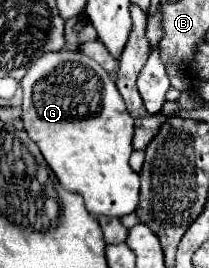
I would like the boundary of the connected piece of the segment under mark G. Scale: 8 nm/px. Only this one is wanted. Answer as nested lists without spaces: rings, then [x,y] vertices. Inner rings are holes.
[[[61,49],[57,53],[41,55],[21,81],[23,89],[23,123],[27,135],[41,149],[47,165],[53,169],[59,185],[67,191],[77,191],[85,199],[91,215],[121,217],[133,213],[139,203],[139,175],[129,167],[133,153],[133,119],[125,109],[123,97],[115,87],[113,77],[93,59],[79,51]]]

